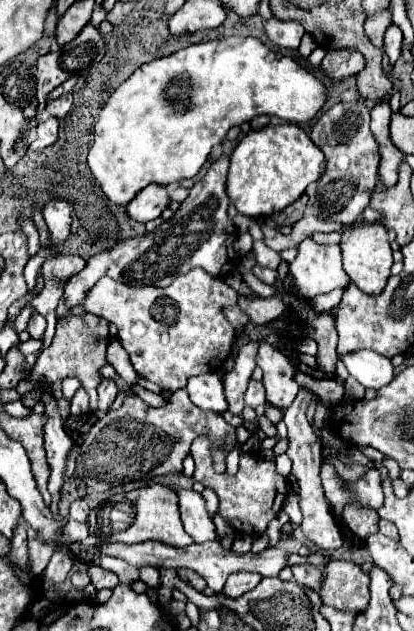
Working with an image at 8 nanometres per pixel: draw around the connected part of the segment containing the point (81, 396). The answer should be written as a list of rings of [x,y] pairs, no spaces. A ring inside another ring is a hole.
[[[79,389],[71,399],[71,415],[79,417],[83,413],[89,413],[89,395],[83,389]]]

